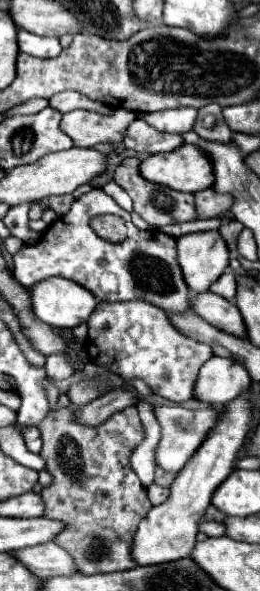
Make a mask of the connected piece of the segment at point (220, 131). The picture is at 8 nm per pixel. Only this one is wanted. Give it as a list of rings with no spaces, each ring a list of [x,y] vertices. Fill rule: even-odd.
[[[207,105],[207,107],[199,109],[195,125],[193,125],[193,131],[201,139],[211,139],[215,143],[231,141],[231,129],[227,127],[219,105]]]

